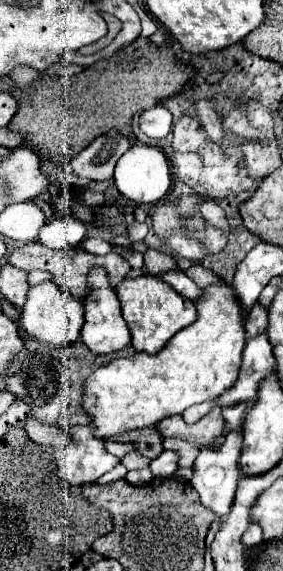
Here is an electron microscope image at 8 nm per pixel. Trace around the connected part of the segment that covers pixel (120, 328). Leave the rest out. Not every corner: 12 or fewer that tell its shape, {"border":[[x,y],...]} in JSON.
{"border":[[91,270],[81,340],[93,354],[131,344],[107,274]]}

